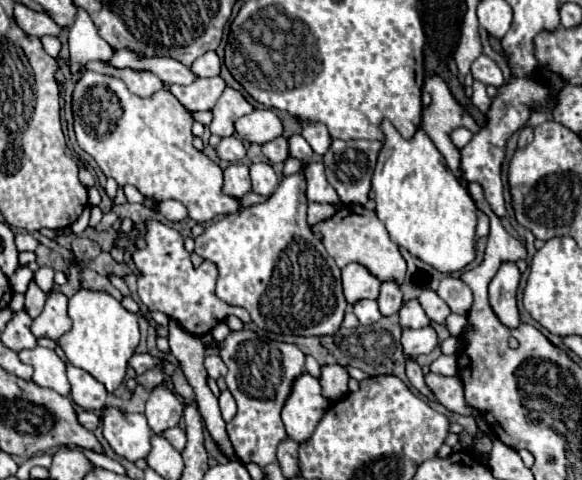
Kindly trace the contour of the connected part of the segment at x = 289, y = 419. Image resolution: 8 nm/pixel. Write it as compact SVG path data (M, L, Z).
M301 373L293 381L291 393L285 399L285 405L281 409L281 419L287 429L287 435L297 443L309 439L313 427L317 427L327 407L329 403L321 395L319 381L309 373Z

